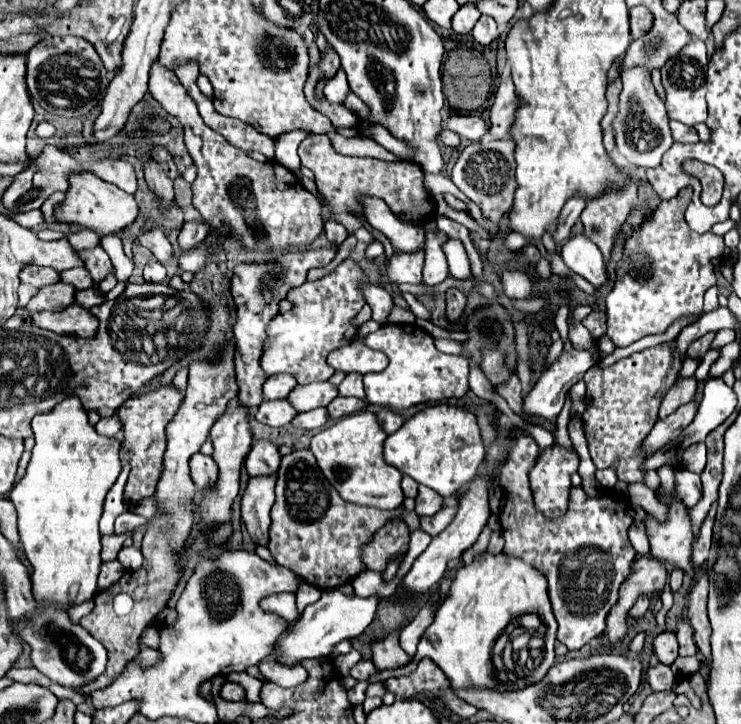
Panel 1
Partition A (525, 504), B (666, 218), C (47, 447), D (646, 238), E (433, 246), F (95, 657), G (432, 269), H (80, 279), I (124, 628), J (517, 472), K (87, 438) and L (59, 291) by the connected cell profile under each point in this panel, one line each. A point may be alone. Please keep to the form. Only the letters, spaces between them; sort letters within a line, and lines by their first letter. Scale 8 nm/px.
A J
B D
C K
E G
F
H
I
L

